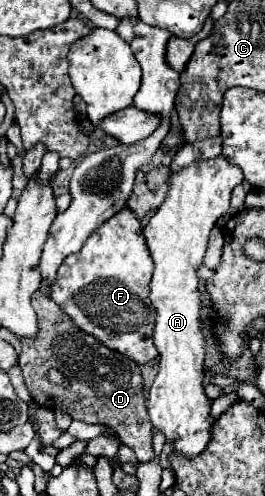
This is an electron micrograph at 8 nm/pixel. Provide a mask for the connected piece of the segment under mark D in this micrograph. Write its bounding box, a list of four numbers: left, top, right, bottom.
[19,290,153,462]

